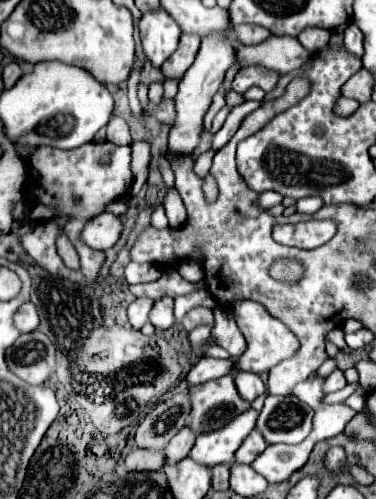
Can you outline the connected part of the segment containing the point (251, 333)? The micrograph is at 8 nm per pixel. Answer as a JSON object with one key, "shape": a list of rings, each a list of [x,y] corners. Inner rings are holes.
{"shape":[[[252,301],[238,303],[238,305],[234,305],[232,315],[234,315],[234,319],[236,319],[246,343],[248,343],[246,351],[234,359],[236,371],[252,371],[252,373],[260,375],[260,373],[268,371],[270,367],[278,365],[280,361],[284,361],[286,357],[294,355],[294,351],[298,349],[298,341],[292,335],[292,331],[288,331],[288,327],[284,327],[278,319],[270,317],[258,303],[252,303]]]}

